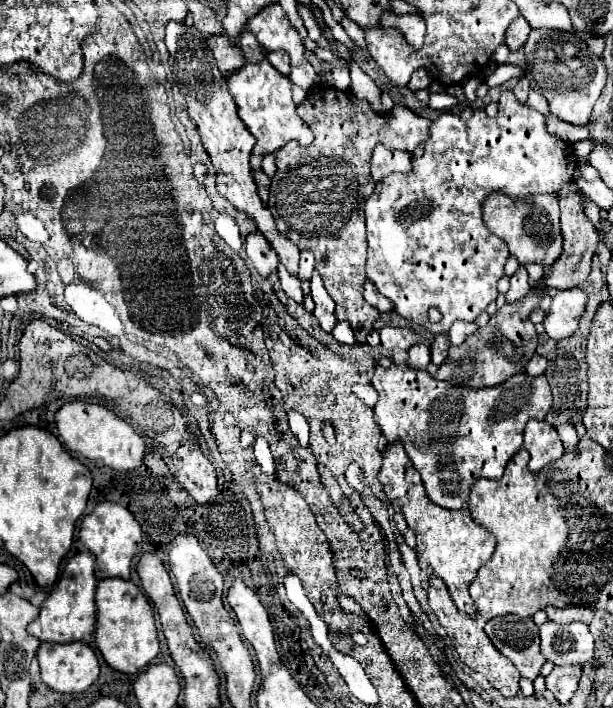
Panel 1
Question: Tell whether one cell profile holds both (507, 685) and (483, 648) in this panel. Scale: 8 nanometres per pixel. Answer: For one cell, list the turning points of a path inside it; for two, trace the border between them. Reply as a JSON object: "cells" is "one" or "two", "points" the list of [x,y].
{"cells":"one","points":[[499,666]]}

